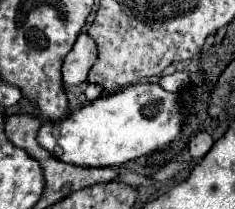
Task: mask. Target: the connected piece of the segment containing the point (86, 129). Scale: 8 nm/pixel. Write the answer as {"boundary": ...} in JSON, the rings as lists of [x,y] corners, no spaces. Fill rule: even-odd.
{"boundary":[[[136,83],[88,103],[60,123],[44,121],[38,131],[38,145],[52,157],[78,167],[118,167],[172,143],[182,131],[182,121],[178,93],[166,93],[158,83]]]}

